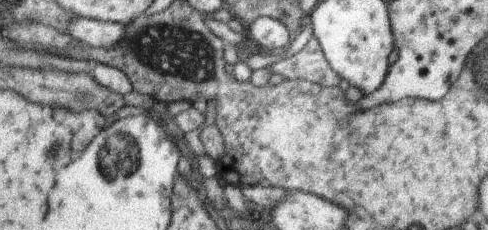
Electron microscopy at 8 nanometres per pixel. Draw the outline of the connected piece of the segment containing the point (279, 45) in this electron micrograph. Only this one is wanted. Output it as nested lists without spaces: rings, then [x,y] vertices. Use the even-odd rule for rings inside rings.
[[[261,16],[246,27],[246,36],[259,48],[266,47],[275,51],[285,50],[292,41],[288,27],[269,16]]]

